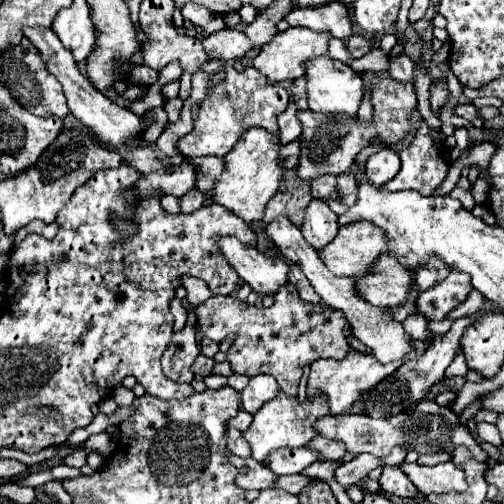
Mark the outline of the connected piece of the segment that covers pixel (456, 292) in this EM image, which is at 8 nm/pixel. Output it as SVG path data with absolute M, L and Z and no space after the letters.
M450 271L448 279L438 283L436 287L420 293L418 299L418 313L424 315L428 321L446 319L446 315L456 309L472 291L472 283L468 275L460 271Z

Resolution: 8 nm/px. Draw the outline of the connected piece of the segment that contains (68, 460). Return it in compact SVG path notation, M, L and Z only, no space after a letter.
M78 449L78 453L69 455L64 459L64 464L70 467L81 468L86 464L87 456L90 452L85 451L84 449Z

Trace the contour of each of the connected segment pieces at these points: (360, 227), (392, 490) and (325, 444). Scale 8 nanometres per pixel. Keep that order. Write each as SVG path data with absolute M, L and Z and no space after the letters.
M352 223L338 229L336 239L320 251L320 259L334 275L360 277L386 249L388 239L378 227L372 223Z
M386 465L382 471L380 487L386 493L396 495L396 497L414 497L416 495L416 487L412 487L408 477L398 467L390 467L390 465Z
M324 437L312 439L312 443L308 443L308 449L320 451L320 461L338 461L346 453L346 449L340 441L332 441L332 439L324 439Z

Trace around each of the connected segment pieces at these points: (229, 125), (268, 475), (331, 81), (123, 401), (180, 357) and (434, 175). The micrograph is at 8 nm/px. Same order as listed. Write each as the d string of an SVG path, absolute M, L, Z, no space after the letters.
M226 67L226 81L216 85L210 95L202 101L200 115L194 121L194 131L190 139L180 139L178 149L184 157L192 159L198 155L216 155L224 157L240 135L250 127L264 127L272 133L278 131L276 117L288 105L288 91L282 85L268 85L266 77L260 75L254 67L246 67L244 71L236 71L234 67Z
M230 455L230 463L236 465L238 473L236 473L236 485L244 487L244 491L248 489L268 489L274 485L276 475L272 471L268 471L268 467L264 467L262 463L254 461L252 457L248 459L240 459L236 455Z
M328 55L308 59L308 63L304 63L304 77L306 77L306 91L308 91L308 107L312 111L356 115L362 101L362 79L348 65Z
M123 385L115 389L111 397L119 407L131 405L135 399L133 391L124 387Z
M188 311L188 323L182 331L172 335L172 347L162 355L162 369L164 375L178 383L190 383L194 375L190 373L190 365L200 355L198 341L196 341L196 315Z
M426 123L414 135L412 143L406 149L402 149L400 159L402 167L398 175L388 183L384 183L380 189L386 191L410 189L418 191L420 195L432 195L450 169L446 147L434 147Z

